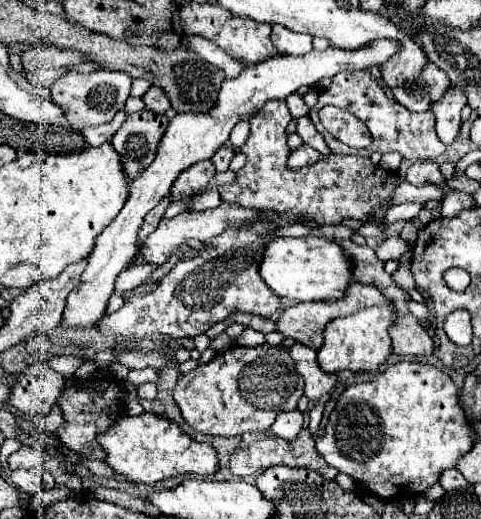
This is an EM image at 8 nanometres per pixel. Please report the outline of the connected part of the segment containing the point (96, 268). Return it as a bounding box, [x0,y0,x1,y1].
[62,40,400,328]

